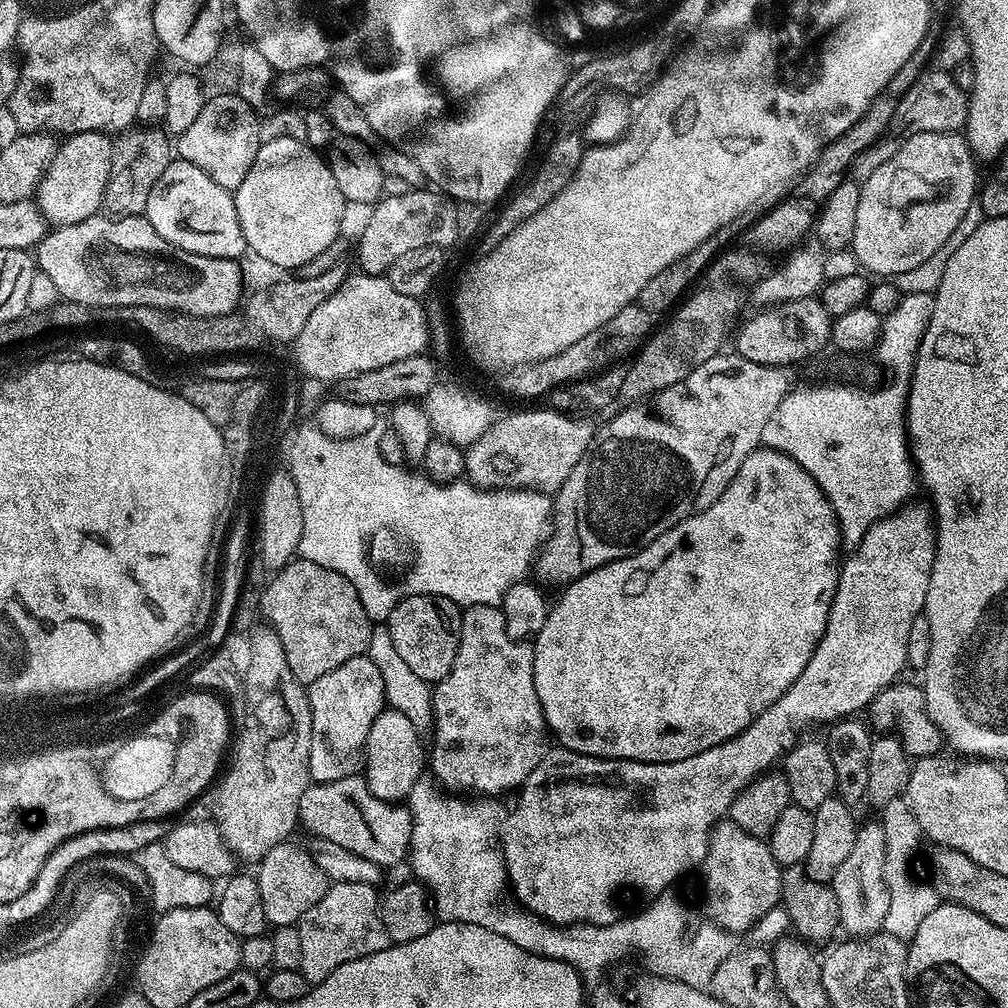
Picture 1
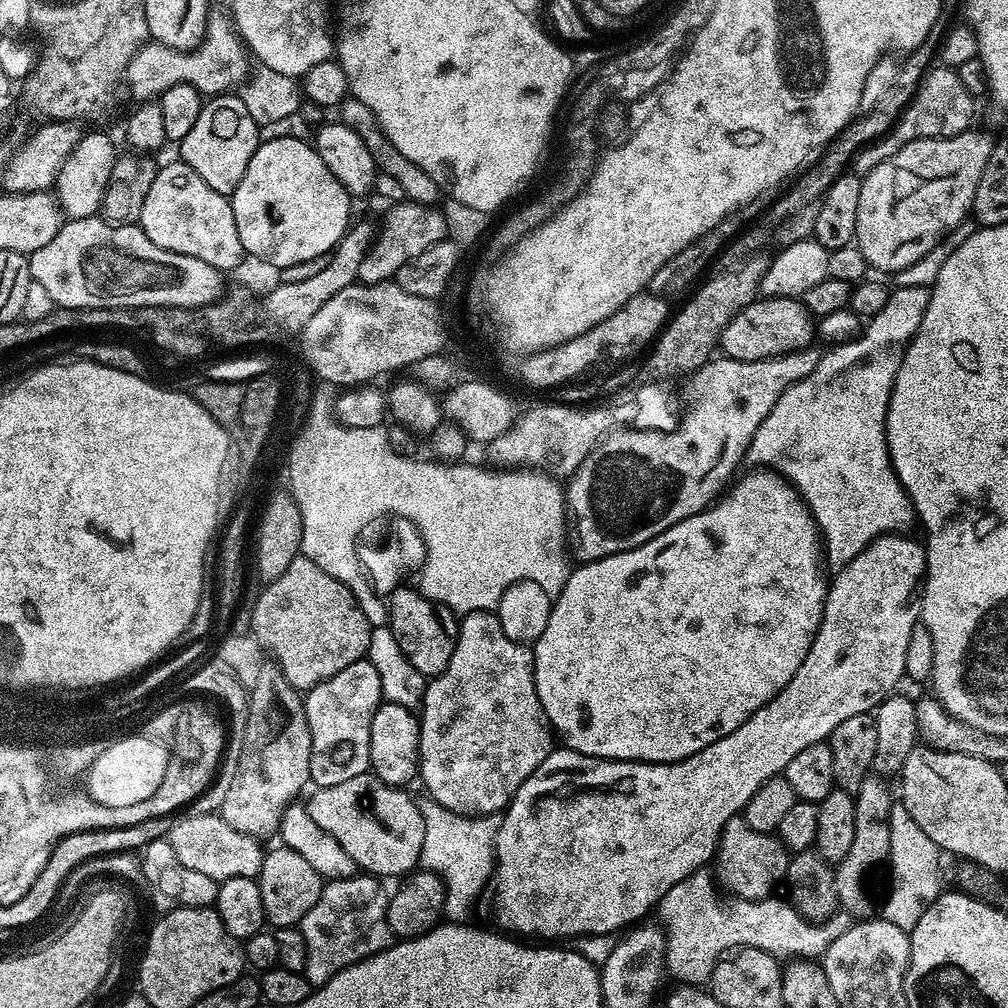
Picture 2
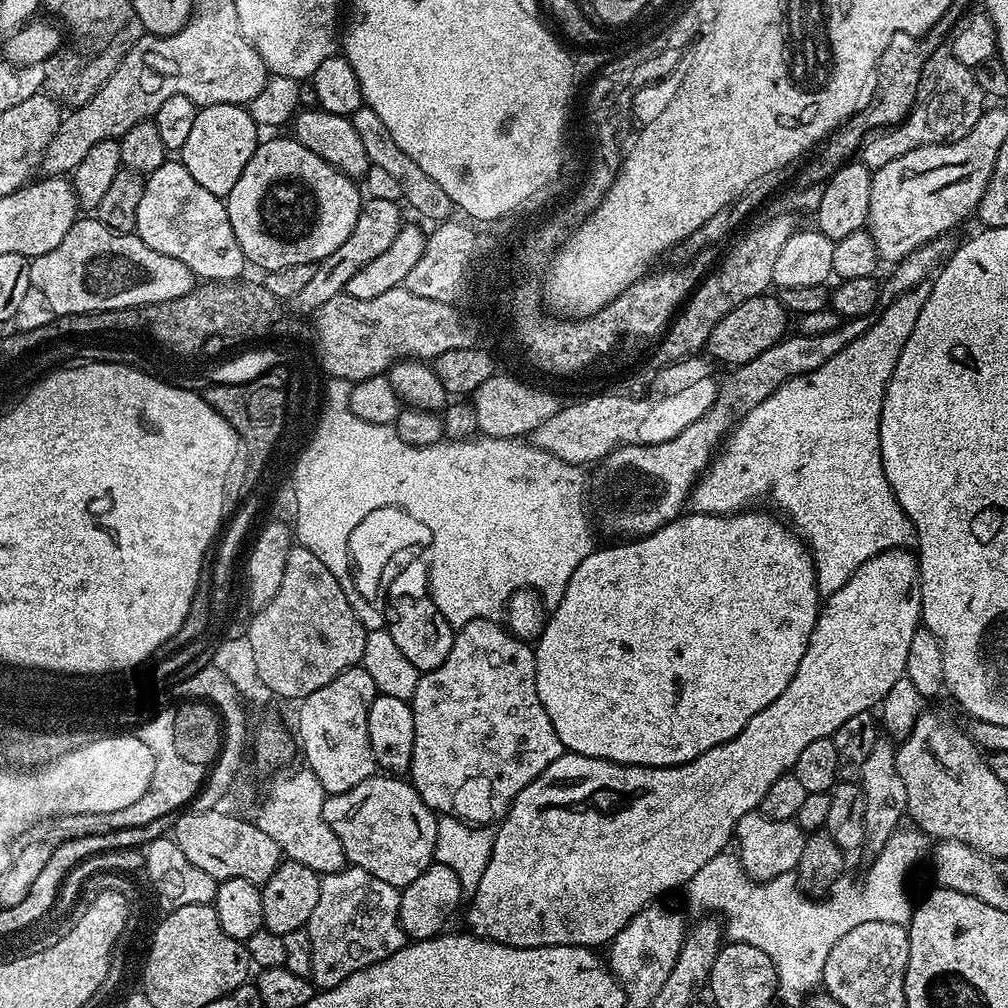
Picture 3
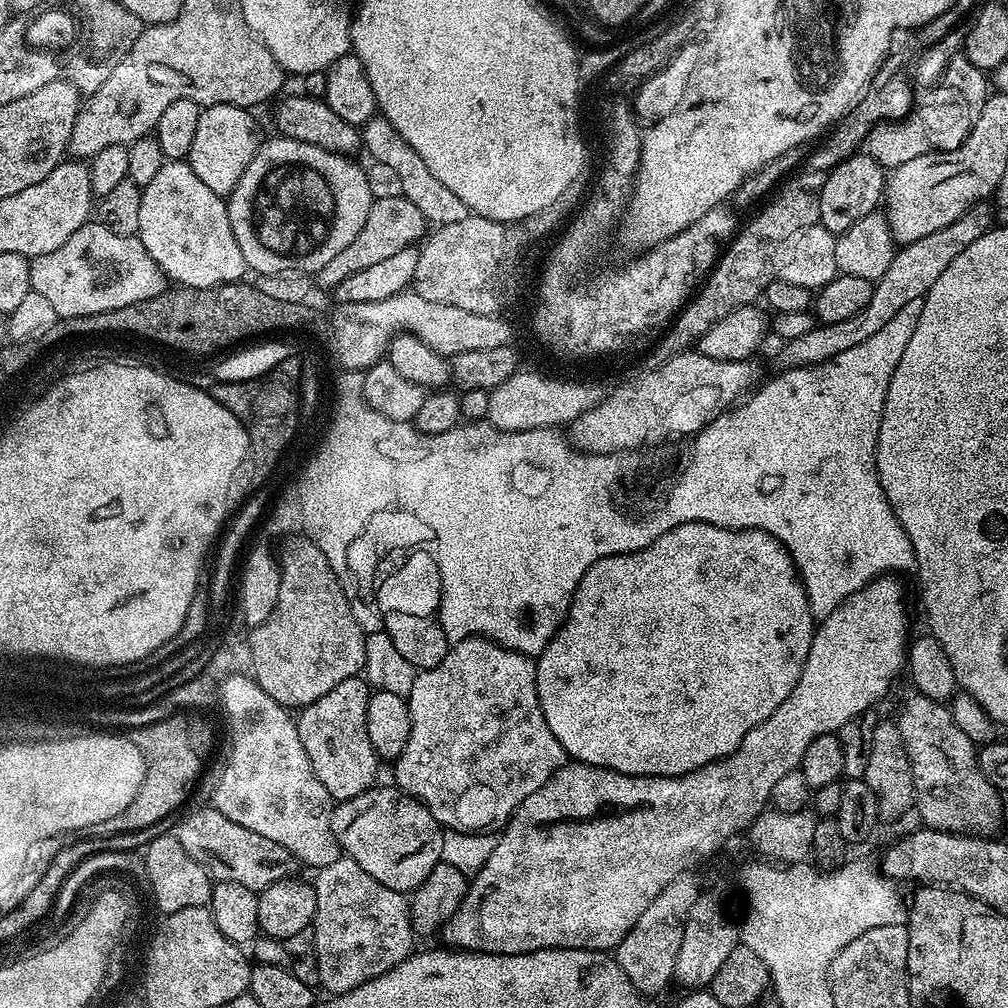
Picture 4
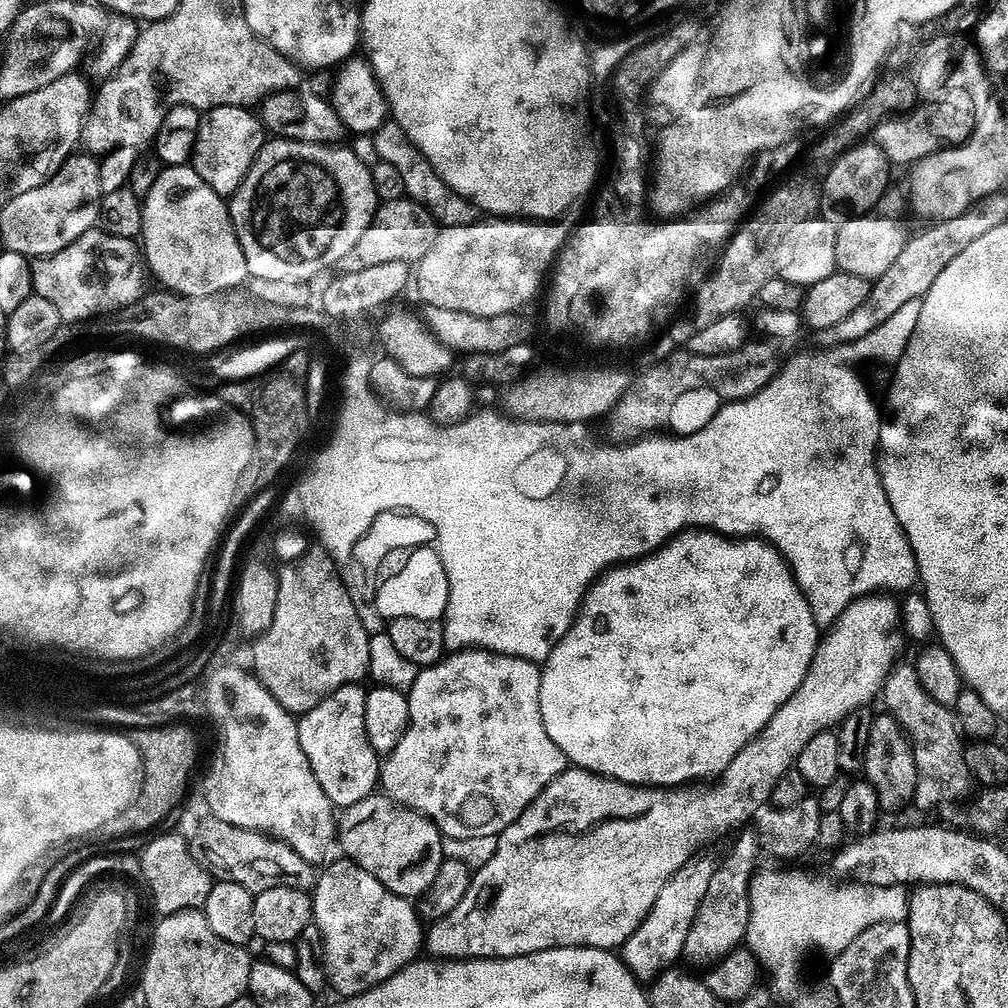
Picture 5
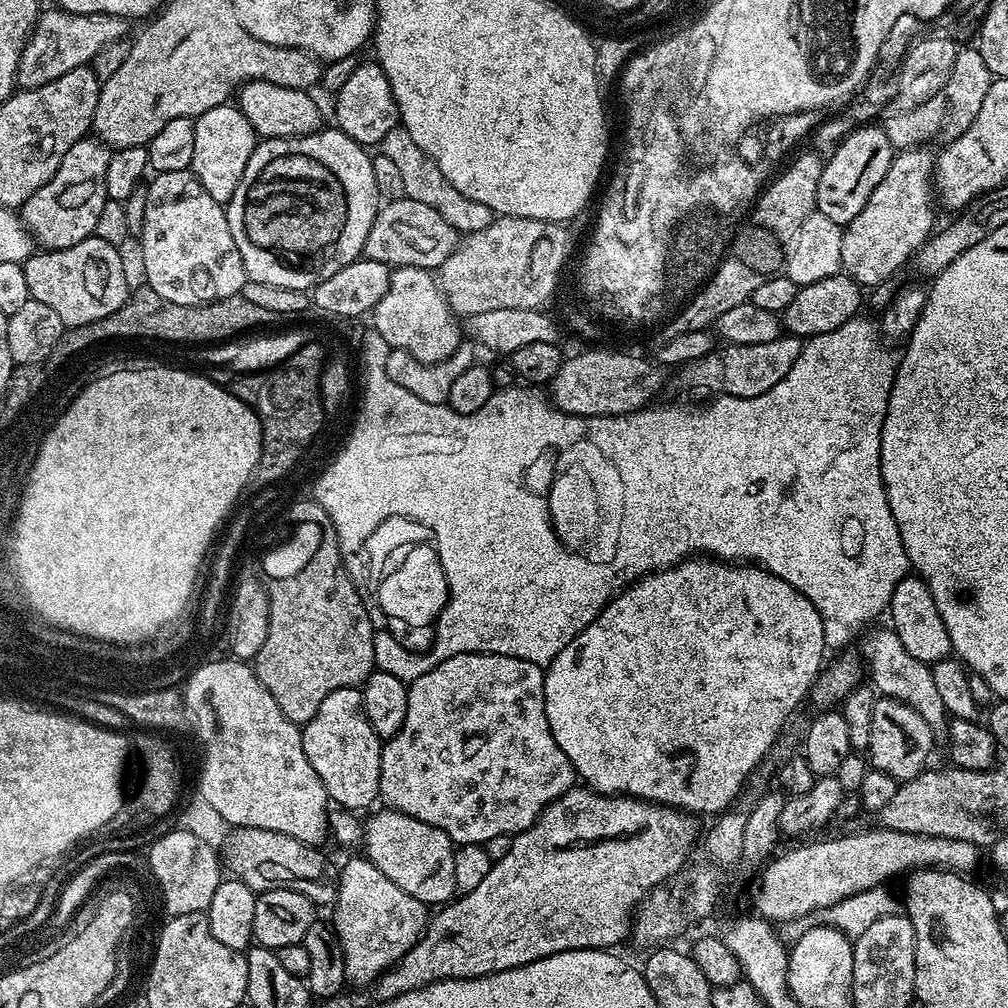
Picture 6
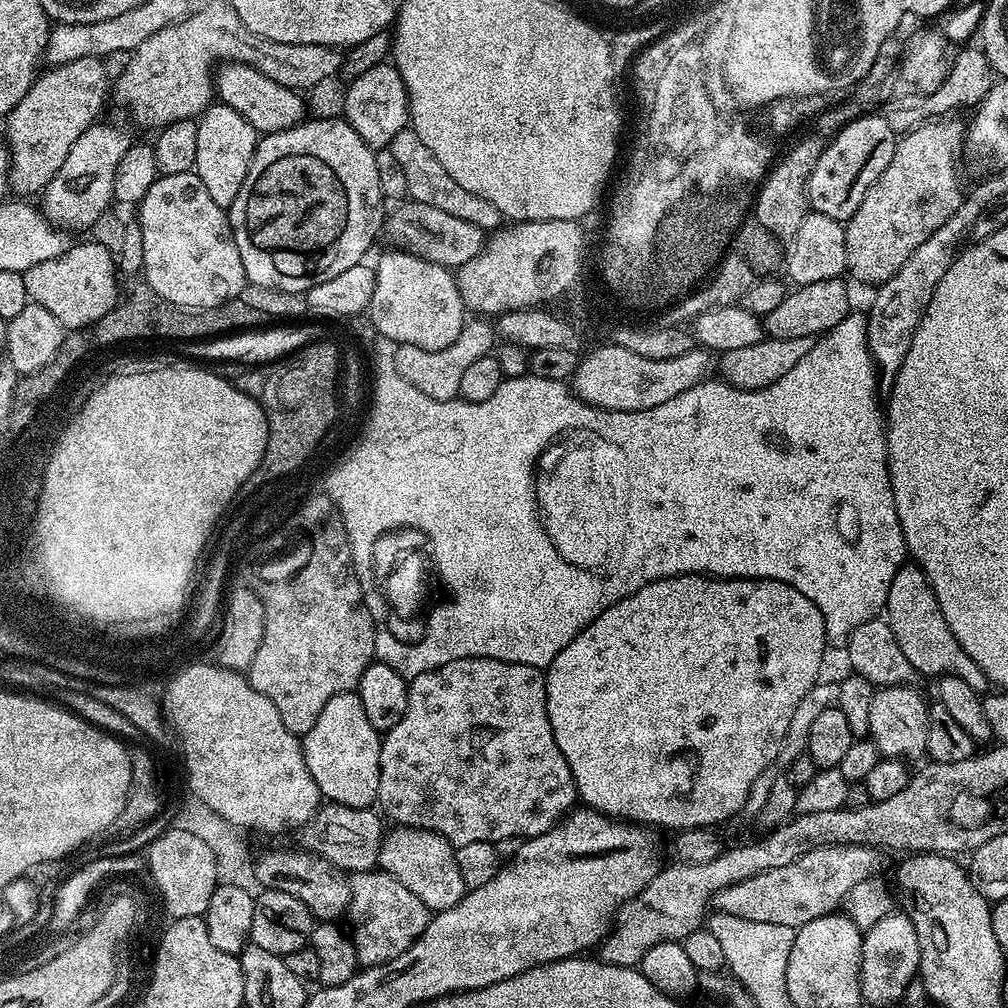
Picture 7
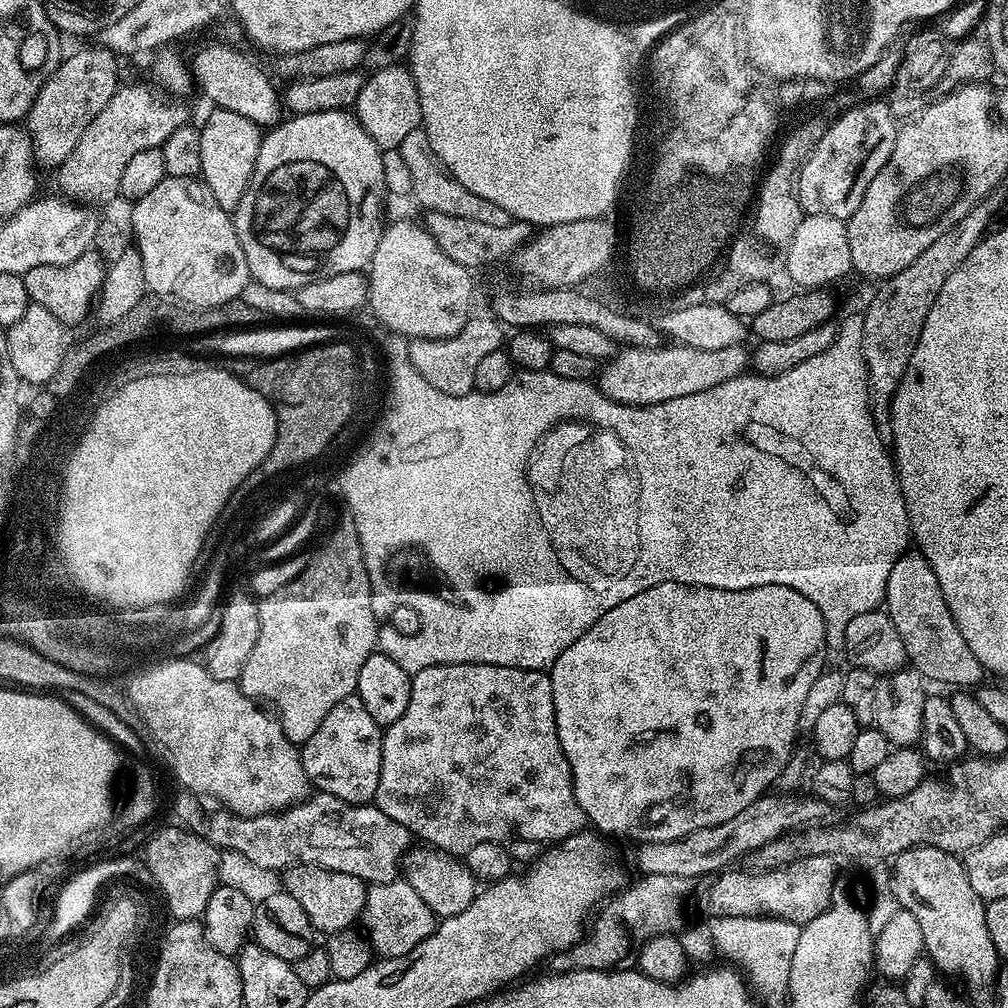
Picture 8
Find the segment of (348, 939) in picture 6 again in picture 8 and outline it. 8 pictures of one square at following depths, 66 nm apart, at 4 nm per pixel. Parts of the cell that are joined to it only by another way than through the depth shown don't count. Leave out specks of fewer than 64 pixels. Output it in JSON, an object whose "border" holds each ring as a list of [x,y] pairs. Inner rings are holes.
{"border":[[[400,882],[374,884],[369,887],[364,903],[362,925],[364,924],[363,931],[377,957],[393,960],[410,954],[410,950],[414,950],[414,946],[418,946],[426,938],[430,938],[437,923],[437,916],[432,913],[430,906],[426,906],[426,902],[422,902],[422,898],[418,898],[418,894],[413,888],[405,887]]]}

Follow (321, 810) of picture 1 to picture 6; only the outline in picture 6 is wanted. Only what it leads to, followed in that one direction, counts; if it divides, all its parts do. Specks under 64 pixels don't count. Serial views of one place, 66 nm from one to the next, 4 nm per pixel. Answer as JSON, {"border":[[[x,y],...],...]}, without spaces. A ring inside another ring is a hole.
{"border":[[[387,806],[381,808],[381,812],[373,811],[373,816],[363,821],[362,849],[364,848],[363,855],[368,863],[378,866],[378,870],[382,870],[382,874],[386,874],[386,878],[390,878],[394,886],[398,886],[398,890],[406,890],[406,894],[418,898],[418,902],[425,906],[443,906],[449,903],[457,895],[454,882],[454,843],[451,838],[442,830],[427,825],[410,814],[397,812],[395,808]]]}

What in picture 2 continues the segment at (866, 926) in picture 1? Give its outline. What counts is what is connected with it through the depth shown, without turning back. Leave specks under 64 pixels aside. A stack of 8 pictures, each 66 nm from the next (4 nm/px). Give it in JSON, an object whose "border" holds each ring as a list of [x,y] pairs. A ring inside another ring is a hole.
{"border":[[[870,774],[854,795],[856,798],[856,822],[854,826],[854,842],[843,860],[835,865],[836,893],[840,895],[841,905],[852,912],[857,912],[857,917],[868,918],[872,912],[872,883],[876,880],[876,871],[888,864],[890,854],[890,834],[892,823],[888,821],[892,813],[894,797],[888,789],[885,777],[880,774]]]}

